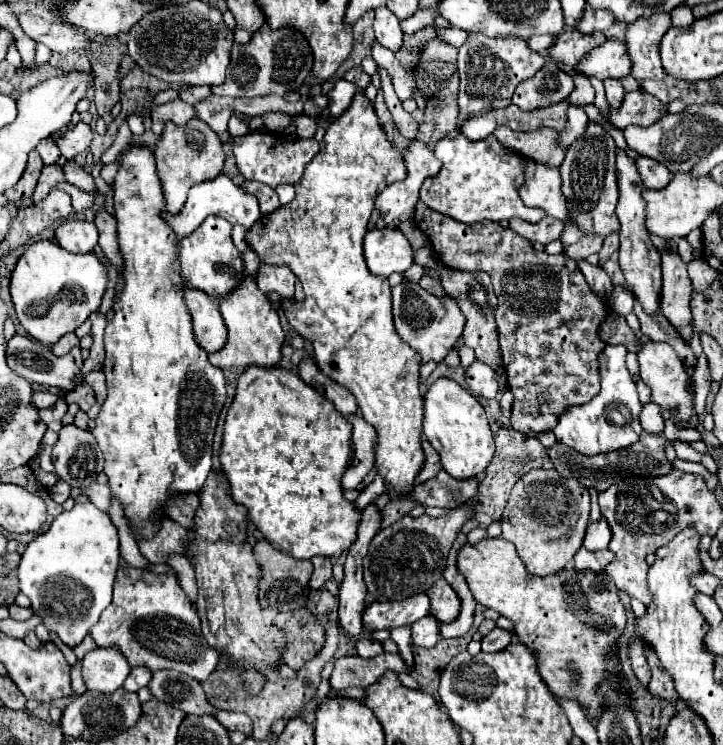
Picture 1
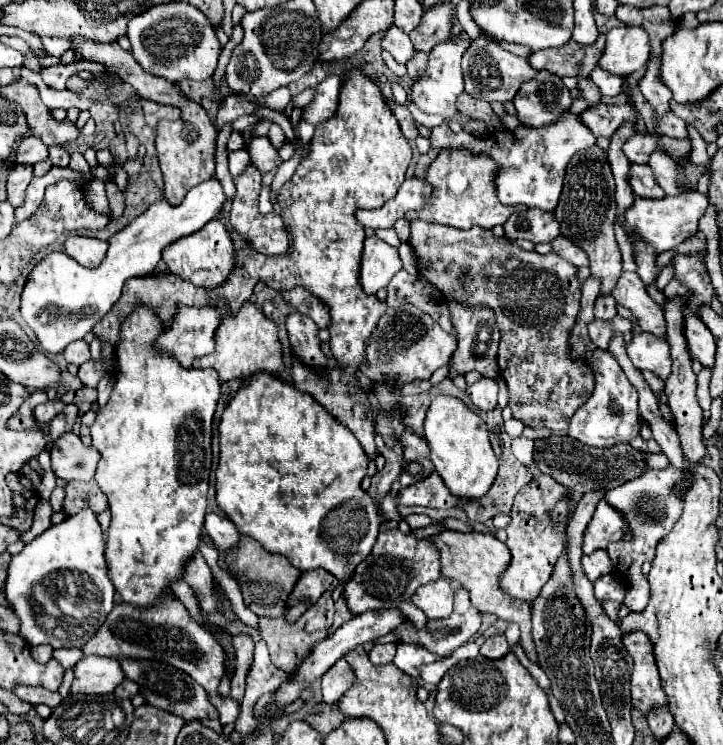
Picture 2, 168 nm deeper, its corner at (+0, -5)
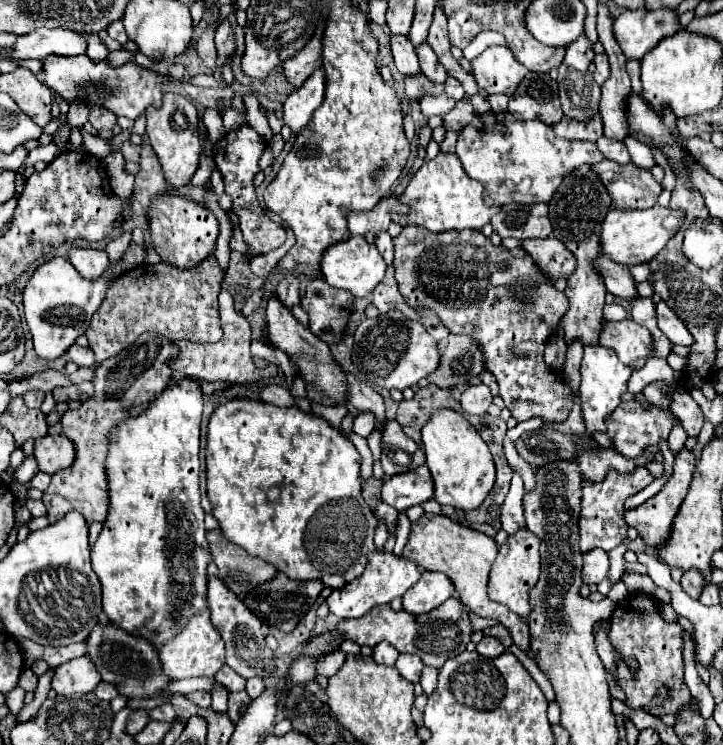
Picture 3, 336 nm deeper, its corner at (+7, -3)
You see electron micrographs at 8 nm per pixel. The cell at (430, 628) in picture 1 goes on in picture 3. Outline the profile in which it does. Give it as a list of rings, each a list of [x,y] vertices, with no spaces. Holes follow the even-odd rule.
[[[400,655],[396,661],[396,669],[400,671],[402,677],[406,677],[412,683],[420,681],[420,673],[422,673],[422,661],[418,661],[418,657],[410,657],[410,655]]]

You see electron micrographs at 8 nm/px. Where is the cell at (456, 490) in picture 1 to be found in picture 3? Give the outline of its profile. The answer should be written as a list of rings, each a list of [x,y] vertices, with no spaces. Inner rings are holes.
[[[426,465],[392,475],[382,485],[382,501],[396,507],[398,511],[404,511],[412,505],[420,505],[428,499],[432,499],[434,493],[434,481]]]

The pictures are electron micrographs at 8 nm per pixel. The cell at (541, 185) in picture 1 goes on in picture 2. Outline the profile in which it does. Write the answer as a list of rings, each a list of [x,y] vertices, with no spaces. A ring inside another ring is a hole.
[[[567,111],[551,125],[543,127],[519,127],[515,131],[503,131],[501,135],[489,133],[483,139],[475,139],[469,133],[437,133],[431,131],[429,137],[433,147],[465,147],[473,153],[487,153],[491,155],[501,171],[497,173],[497,191],[499,201],[503,205],[527,205],[537,207],[541,211],[555,211],[563,187],[563,175],[569,159],[591,145],[595,145],[595,135],[585,127],[585,123],[579,119],[579,115]]]

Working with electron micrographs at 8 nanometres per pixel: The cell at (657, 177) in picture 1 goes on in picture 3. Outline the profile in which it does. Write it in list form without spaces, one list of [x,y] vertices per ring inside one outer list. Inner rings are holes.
[[[600,161],[590,167],[604,183],[614,209],[650,209],[656,205],[662,187],[648,169],[634,163],[618,165],[614,161]]]

